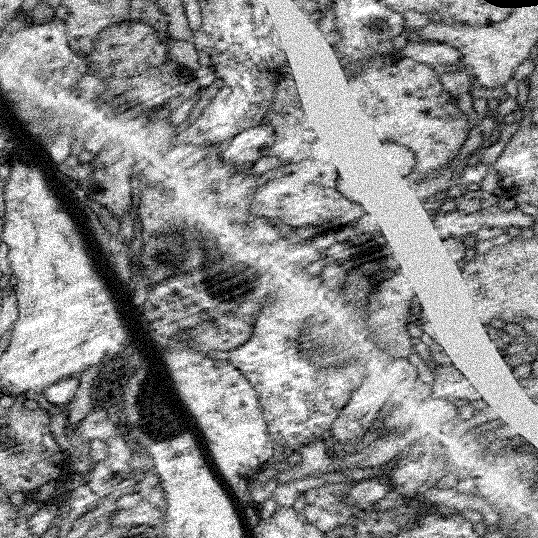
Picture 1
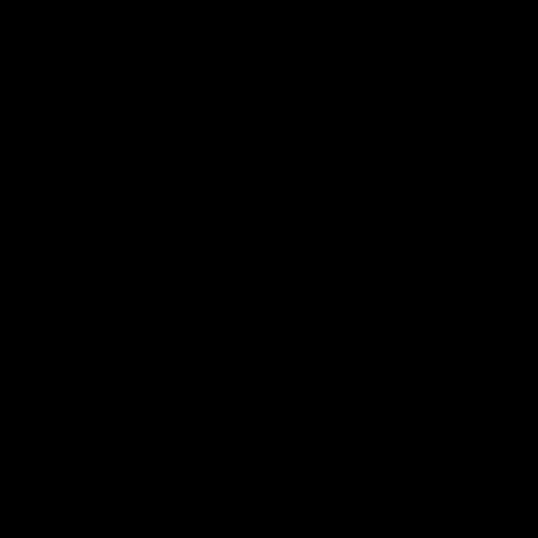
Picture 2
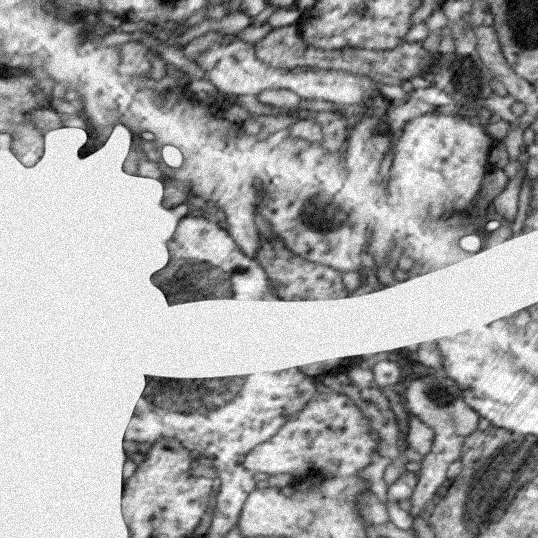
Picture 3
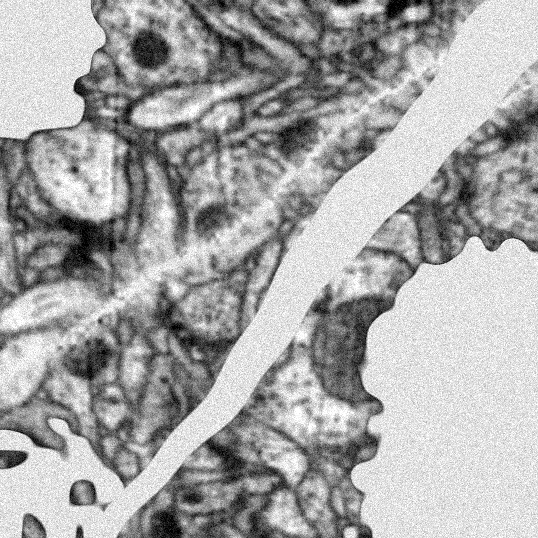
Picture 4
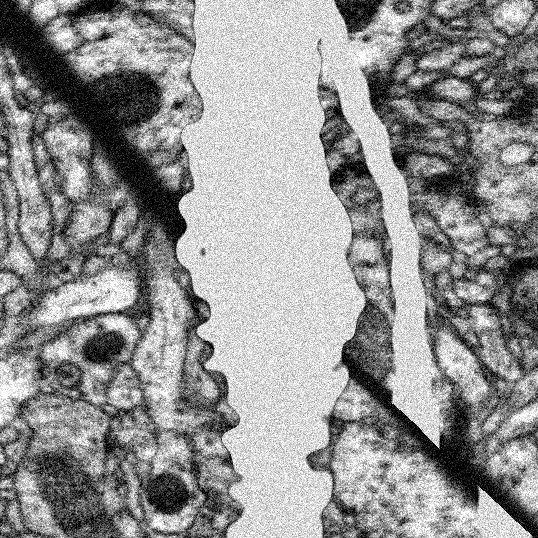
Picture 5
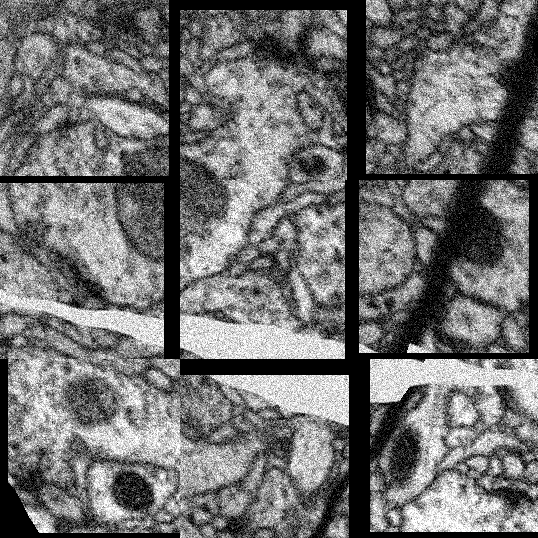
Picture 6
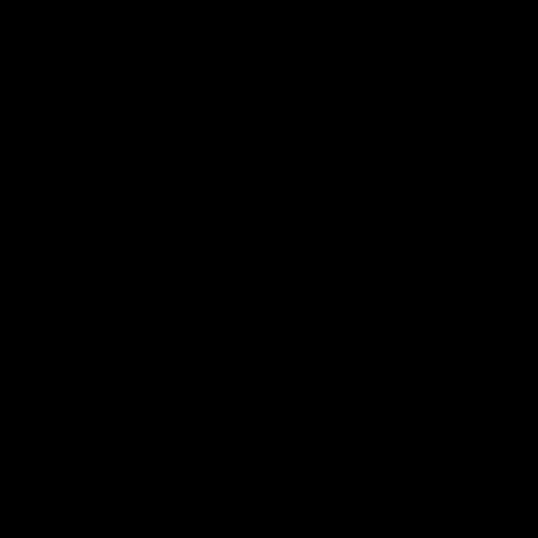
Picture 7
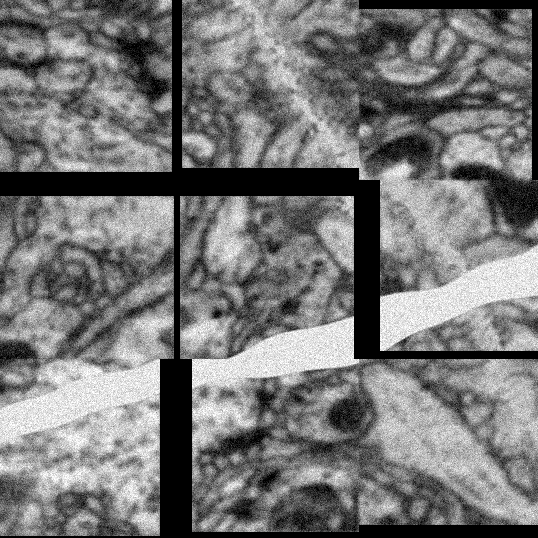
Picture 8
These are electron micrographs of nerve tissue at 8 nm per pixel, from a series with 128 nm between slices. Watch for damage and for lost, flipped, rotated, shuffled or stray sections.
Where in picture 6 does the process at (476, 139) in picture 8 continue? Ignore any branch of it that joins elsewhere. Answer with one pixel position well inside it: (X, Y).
(412, 454)

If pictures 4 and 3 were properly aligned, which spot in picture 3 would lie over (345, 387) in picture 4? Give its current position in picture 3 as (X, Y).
(212, 403)

